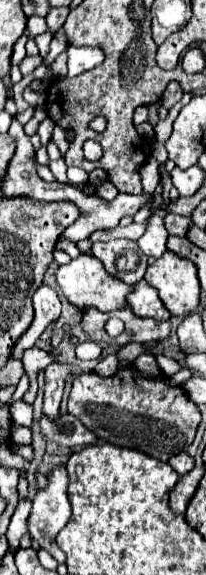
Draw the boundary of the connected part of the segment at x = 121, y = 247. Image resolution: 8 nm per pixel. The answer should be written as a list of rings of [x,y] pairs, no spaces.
[[[109,240],[109,242],[95,242],[91,248],[93,256],[101,260],[105,270],[123,280],[125,284],[135,284],[145,276],[149,258],[137,248],[133,240]]]

